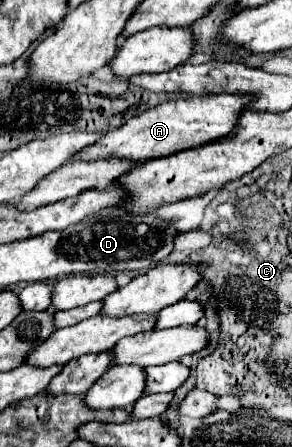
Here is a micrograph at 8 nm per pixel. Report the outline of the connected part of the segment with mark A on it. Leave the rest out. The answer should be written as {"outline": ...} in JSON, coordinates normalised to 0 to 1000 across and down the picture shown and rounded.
{"outline":[[[702,215],[647,224],[558,228],[503,251],[435,268],[421,282],[346,300],[346,313],[291,327],[257,345],[257,358],[442,358],[497,362],[524,353],[558,353],[682,322],[729,318],[784,295],[825,255],[825,237],[846,228],[839,215]]]}

